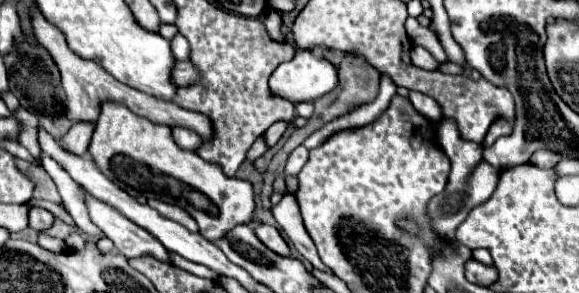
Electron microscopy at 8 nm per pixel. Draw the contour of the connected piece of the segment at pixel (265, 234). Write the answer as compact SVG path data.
M257 225L255 227L255 235L273 253L277 253L281 257L289 257L289 247L287 247L285 239L279 235L279 231L275 227L271 227L271 225Z

